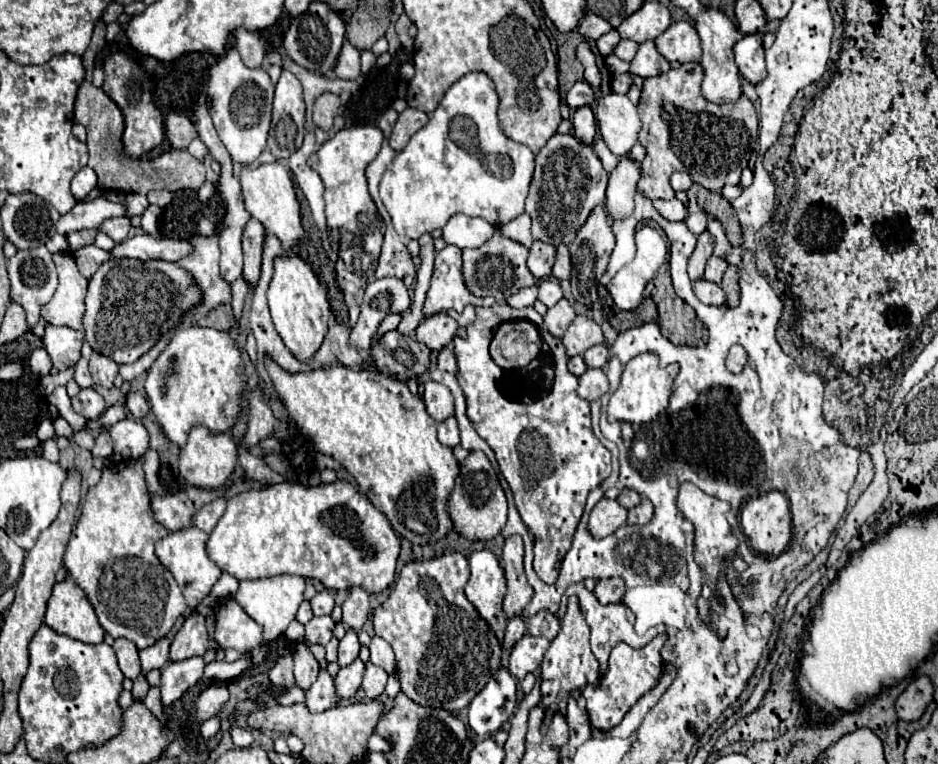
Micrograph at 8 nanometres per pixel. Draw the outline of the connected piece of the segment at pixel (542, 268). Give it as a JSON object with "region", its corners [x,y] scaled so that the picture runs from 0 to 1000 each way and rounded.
{"region":[[[568,315],[566,329],[564,329],[564,339],[562,339],[564,355],[572,365],[585,363],[590,344],[592,344],[592,321],[585,321],[579,315]]]}

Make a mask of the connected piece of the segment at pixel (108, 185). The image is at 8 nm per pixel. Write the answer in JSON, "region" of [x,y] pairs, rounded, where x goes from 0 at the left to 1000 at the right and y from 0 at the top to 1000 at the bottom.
{"region":[[[106,27],[99,41],[97,59],[88,69],[88,85],[93,90],[93,101],[86,109],[80,130],[80,161],[88,164],[93,169],[93,192],[95,192],[95,219],[103,226],[106,232],[106,247],[114,250],[131,250],[131,253],[146,253],[146,255],[157,255],[159,250],[170,250],[170,247],[180,247],[180,250],[191,250],[191,247],[212,247],[219,240],[219,216],[204,205],[199,198],[189,198],[182,195],[176,203],[167,208],[150,208],[148,213],[127,213],[127,203],[123,200],[123,187],[127,187],[127,177],[131,174],[131,151],[123,135],[103,114],[99,114],[97,101],[99,101],[99,82],[101,72],[110,64],[112,59],[112,30]]]}

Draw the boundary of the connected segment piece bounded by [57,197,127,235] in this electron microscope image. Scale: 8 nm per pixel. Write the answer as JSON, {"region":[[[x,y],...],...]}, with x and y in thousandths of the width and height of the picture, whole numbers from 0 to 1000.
{"region":[[[103,258],[99,263],[84,263],[71,281],[67,281],[61,292],[61,305],[74,308],[86,300],[101,300],[110,287],[133,284],[135,276],[127,266],[118,266],[112,258]]]}

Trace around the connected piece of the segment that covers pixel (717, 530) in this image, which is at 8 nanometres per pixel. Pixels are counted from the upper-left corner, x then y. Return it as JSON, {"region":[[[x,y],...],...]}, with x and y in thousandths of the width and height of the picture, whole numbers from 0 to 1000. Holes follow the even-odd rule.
{"region":[[[730,632],[724,640],[722,661],[724,661],[726,671],[741,687],[741,732],[747,740],[747,745],[754,755],[754,768],[756,768],[756,774],[749,774],[749,779],[745,781],[743,792],[745,792],[745,808],[752,815],[758,815],[758,800],[769,797],[773,792],[773,784],[771,784],[769,768],[767,768],[767,758],[773,755],[775,745],[781,745],[786,753],[790,753],[799,742],[799,737],[786,726],[788,705],[784,703],[784,698],[775,682],[775,671],[779,666],[777,658],[749,645],[745,637],[741,637],[737,632]],[[773,734],[775,734],[775,740],[773,740]]]}

